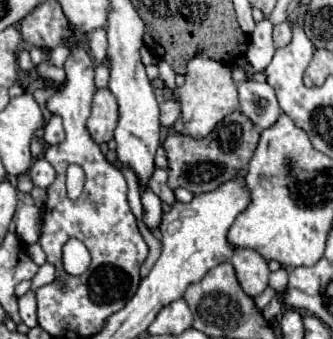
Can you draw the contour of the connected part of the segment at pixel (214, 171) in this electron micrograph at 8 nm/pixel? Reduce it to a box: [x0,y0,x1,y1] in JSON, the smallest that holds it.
[162,109,260,195]

